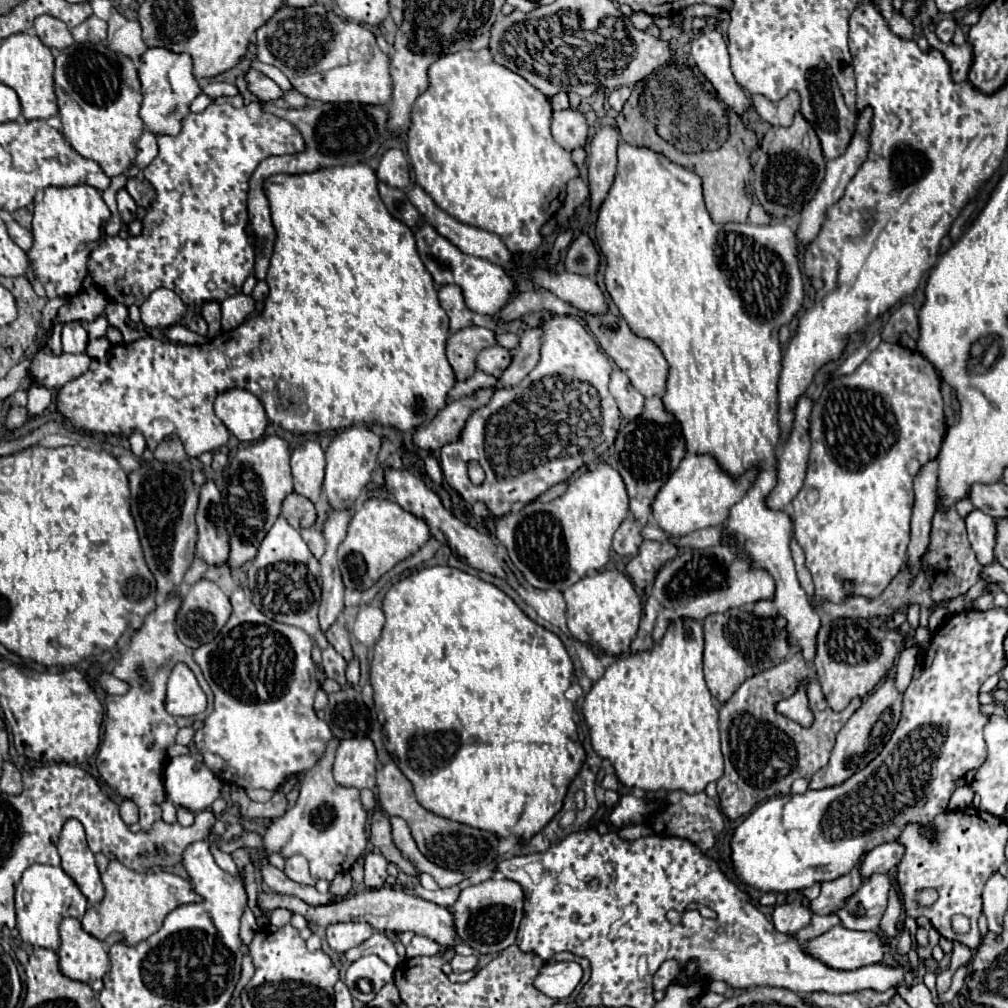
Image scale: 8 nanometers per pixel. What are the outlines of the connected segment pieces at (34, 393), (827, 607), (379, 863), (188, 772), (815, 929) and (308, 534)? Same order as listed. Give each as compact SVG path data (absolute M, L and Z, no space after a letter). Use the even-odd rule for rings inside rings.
M32 387L28 391L28 405L26 405L26 411L28 411L28 417L34 417L34 415L40 415L52 401L52 395L48 389L44 387Z
M952 509L948 513L942 513L942 511L936 511L934 519L932 519L932 541L930 541L930 547L924 555L924 567L922 567L922 573L914 579L912 585L910 583L910 573L908 569L904 567L894 579L892 583L874 599L866 599L866 597L860 597L860 595L852 595L852 597L846 597L842 603L830 603L830 601L818 601L814 597L814 583L812 583L812 575L810 571L806 569L806 557L804 557L804 551L802 547L794 541L790 541L790 549L792 549L792 557L794 557L794 563L796 563L796 573L798 573L798 581L802 585L802 589L806 591L810 603L814 609L818 611L824 611L832 617L866 617L866 619L874 619L874 617L882 617L886 619L888 615L892 615L894 611L898 611L900 607L904 605L912 605L912 603L918 603L922 607L922 613L920 613L920 625L926 627L928 625L928 607L936 601L950 601L962 593L966 593L972 585L976 585L980 581L980 573L982 573L982 565L978 563L970 543L968 543L968 537L966 537L966 527L964 527L964 521L962 517Z
M368 853L364 859L366 859L366 863L364 863L364 885L370 889L382 887L386 883L386 877L388 877L388 873L386 873L388 861L376 853Z
M190 755L168 759L164 769L164 787L176 807L200 813L220 797L222 781L200 761Z
M814 915L814 917L812 917L812 923L810 923L806 929L802 929L802 931L796 933L796 939L798 939L800 943L806 943L806 941L810 941L810 939L814 939L814 937L820 937L822 933L826 933L828 929L832 929L832 927L838 925L838 923L840 923L840 921L838 921L838 917L834 917L834 915L824 915L824 917Z
M314 527L304 529L304 531L302 531L302 539L306 541L306 545L310 547L310 551L312 551L312 555L314 555L316 559L320 559L320 557L324 555L326 539L324 539L324 535L322 535L320 531L316 531Z

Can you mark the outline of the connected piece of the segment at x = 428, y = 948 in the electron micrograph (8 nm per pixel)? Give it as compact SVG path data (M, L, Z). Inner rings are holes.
M414 935L412 941L406 945L406 957L418 957L418 955L436 955L440 953L442 947L428 939L428 937L422 937L422 935Z

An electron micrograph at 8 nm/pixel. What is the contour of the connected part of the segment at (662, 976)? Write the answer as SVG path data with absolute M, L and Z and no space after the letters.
M674 959L664 961L664 963L660 965L660 969L656 971L656 975L654 975L654 989L658 989L658 991L666 989L670 983L678 981L678 975L680 975L680 965L678 965L678 961L674 961Z

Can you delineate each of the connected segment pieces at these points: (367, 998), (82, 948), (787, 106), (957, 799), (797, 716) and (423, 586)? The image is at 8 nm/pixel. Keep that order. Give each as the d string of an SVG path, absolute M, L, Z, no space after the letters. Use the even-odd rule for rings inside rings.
M366 955L366 957L360 957L358 961L354 961L348 971L346 971L346 985L352 993L354 999L362 1001L362 1003L370 1003L374 999L374 995L382 989L382 985L390 983L394 977L394 969L388 967L378 955ZM364 979L370 983L372 991L370 993L362 993L358 989L358 981Z
M66 917L60 923L60 937L60 971L66 977L92 983L96 979L102 979L110 971L110 959L104 943L86 933L78 919Z
M790 91L778 103L762 95L752 95L752 105L766 123L776 125L776 127L790 127L794 115L800 111L800 95L796 91Z
M970 785L966 787L958 787L950 799L950 809L962 809L962 807L968 807L972 805L972 799L974 799L974 789Z
M800 687L790 699L780 701L776 711L786 715L786 717L790 717L796 723L800 723L802 727L810 727L812 725L812 711L808 707L808 699L806 699L806 689L804 687Z
M448 565L426 567L394 583L382 599L382 611L386 615L386 625L382 629L380 639L374 645L370 663L370 685L374 689L374 705L378 721L382 725L384 745L394 763L398 765L398 769L412 781L418 803L440 817L466 823L476 829L492 831L498 837L508 837L512 831L522 839L530 839L532 835L542 831L542 827L562 809L566 789L580 771L584 761L584 749L578 741L576 723L572 719L574 705L564 697L566 689L572 683L572 659L566 653L560 637L534 623L496 585L486 583L480 577L474 577Z

